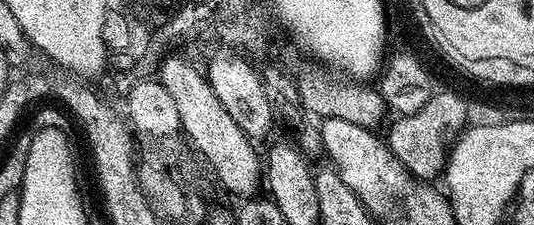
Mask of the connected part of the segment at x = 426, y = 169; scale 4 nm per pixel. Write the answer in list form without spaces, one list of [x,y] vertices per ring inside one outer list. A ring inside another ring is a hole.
[[[445,93],[442,97],[435,98],[435,101],[429,100],[421,112],[404,114],[394,120],[396,122],[391,126],[391,135],[386,135],[385,141],[410,174],[424,180],[435,180],[438,174],[440,177],[446,171],[449,147],[468,125],[464,99]]]

